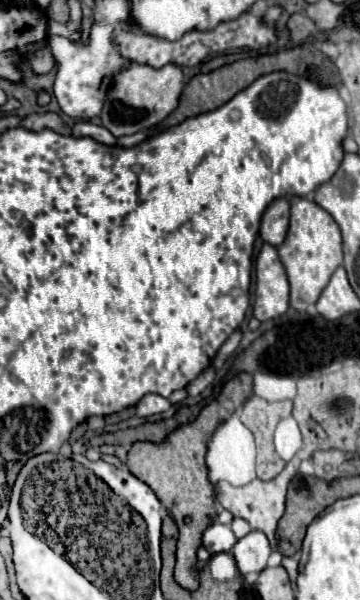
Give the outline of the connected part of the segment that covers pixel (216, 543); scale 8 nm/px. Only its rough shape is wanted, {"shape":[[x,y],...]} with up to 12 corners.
{"shape":[[213,521],[201,535],[203,547],[215,555],[231,551],[237,537]]}

